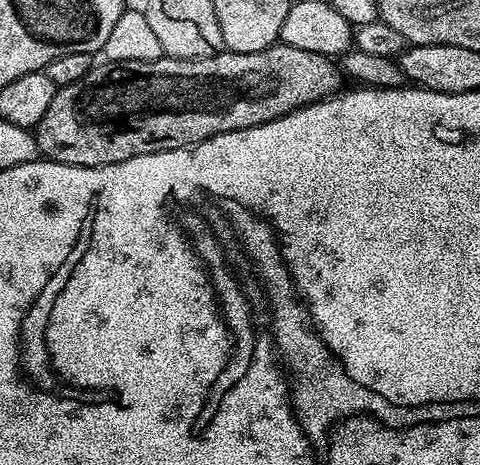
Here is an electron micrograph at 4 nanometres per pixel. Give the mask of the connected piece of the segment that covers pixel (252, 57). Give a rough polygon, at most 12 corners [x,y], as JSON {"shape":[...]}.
{"shape":[[335,58],[108,61],[59,88],[45,160],[101,167],[337,94]]}

